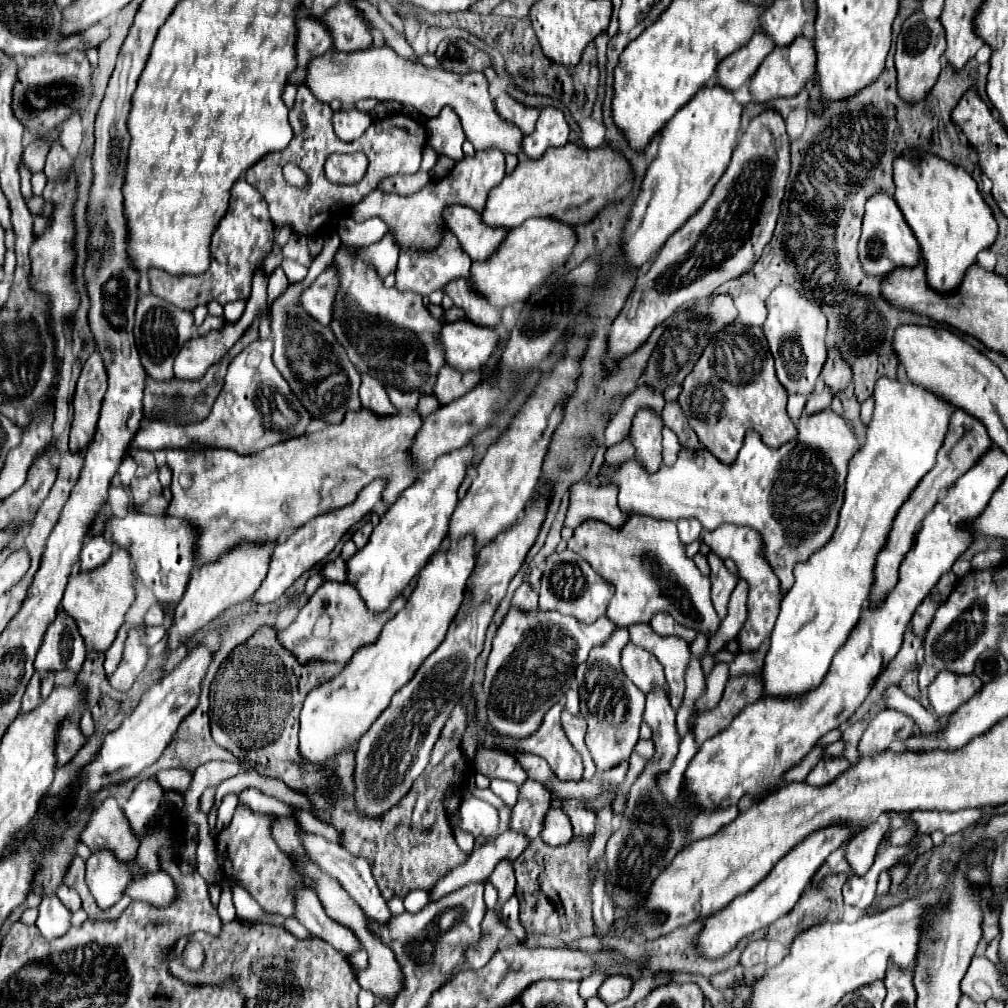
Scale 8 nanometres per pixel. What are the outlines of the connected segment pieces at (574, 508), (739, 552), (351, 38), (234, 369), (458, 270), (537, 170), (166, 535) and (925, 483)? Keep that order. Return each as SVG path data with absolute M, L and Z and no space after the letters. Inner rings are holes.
M579 481L571 487L569 511L565 517L565 525L575 529L579 523L587 519L599 519L611 527L621 527L631 515L623 513L617 507L617 487L597 487L585 481Z
M723 525L723 527L717 527L715 531L703 531L701 539L705 545L711 547L711 551L715 555L719 555L721 559L731 559L737 565L739 575L751 585L749 619L745 621L745 625L737 637L741 641L741 651L751 651L751 649L759 647L771 635L777 613L779 613L779 603L781 603L779 581L777 581L775 573L771 571L771 567L767 565L767 561L763 559L763 553L761 553L763 541L749 527L737 527L737 525Z
M347 1L335 3L335 7L323 13L319 21L327 27L327 31L331 31L335 49L351 53L373 45L371 27L363 21L361 13Z
M255 341L251 343L241 355L237 355L231 365L229 371L225 375L225 385L209 413L207 419L199 421L199 423L189 423L189 425L169 425L169 423L149 423L145 429L139 429L135 439L133 439L133 447L139 449L149 449L149 451L161 451L161 449L187 449L191 443L201 445L203 449L213 449L213 447L225 447L225 449L233 449L239 455L253 455L259 453L263 449L267 449L269 445L281 443L289 437L299 437L305 433L305 427L311 423L311 415L305 411L305 407L299 403L299 399L293 395L293 391L289 389L287 381L281 377L279 369L273 365L273 343L271 341Z
M443 231L441 243L431 251L401 251L397 273L395 273L397 275L395 287L399 287L399 291L415 291L421 297L427 297L429 293L443 289L449 281L467 279L469 269L471 269L469 255L463 253L451 231Z
M567 143L559 149L547 149L539 159L519 157L519 163L511 175L505 175L501 185L489 191L487 205L481 213L481 219L487 227L493 229L513 229L531 217L553 217L561 219L563 223L585 223L591 221L597 211L607 205L621 201L631 191L631 167L623 155L613 151L609 145L597 149L581 149L573 143Z
M131 511L123 519L111 517L107 521L107 527L113 531L115 543L129 551L135 565L135 575L155 593L159 603L163 605L177 603L183 597L183 591L187 589L187 579L191 577L191 569L197 565L195 525L165 513L143 515L139 511Z
M955 409L953 415L951 415L951 423L949 423L949 429L947 429L947 435L943 439L943 447L939 449L937 453L937 463L935 467L919 481L919 485L915 487L915 491L909 495L909 499L901 505L895 521L893 521L893 529L891 529L891 537L885 545L885 549L879 553L877 557L877 567L875 567L875 583L873 583L873 591L871 591L871 597L869 601L877 601L877 599L883 599L887 595L887 591L891 591L895 587L895 581L897 581L897 569L899 569L899 563L903 559L903 555L911 549L911 543L913 537L915 537L915 531L919 529L919 523L923 521L923 517L931 511L931 507L937 503L939 495L945 493L963 473L967 473L975 461L987 451L987 447L991 445L991 439L985 431L985 427L971 415L967 415L965 411L961 409Z

